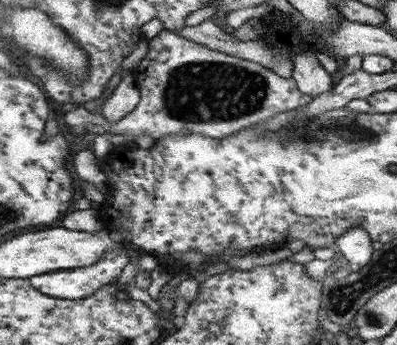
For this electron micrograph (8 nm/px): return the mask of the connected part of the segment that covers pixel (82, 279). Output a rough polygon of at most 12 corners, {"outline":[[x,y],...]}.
{"outline":[[128,249],[94,266],[35,275],[30,283],[57,299],[83,299],[117,285]]}

